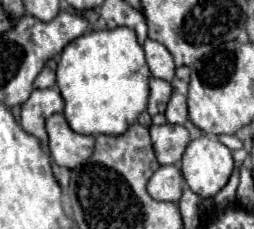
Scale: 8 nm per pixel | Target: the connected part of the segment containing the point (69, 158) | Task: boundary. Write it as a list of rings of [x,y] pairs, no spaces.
[[[52,114],[46,120],[46,132],[50,138],[50,156],[58,166],[76,168],[94,152],[94,136],[76,134],[62,114]]]

